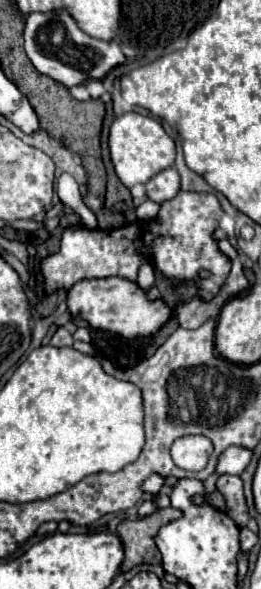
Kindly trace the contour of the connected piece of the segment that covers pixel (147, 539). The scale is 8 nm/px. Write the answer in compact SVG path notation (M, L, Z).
M166 507L166 509L154 511L152 515L144 517L144 519L136 519L136 521L124 519L124 521L120 521L118 535L124 543L124 563L122 563L120 571L124 573L134 565L144 563L146 555L150 551L154 551L154 557L148 559L148 563L156 563L160 559L160 553L158 553L156 543L152 539L158 535L160 527L168 525L170 521L180 519L180 515L182 515L182 511L178 511L174 507Z

